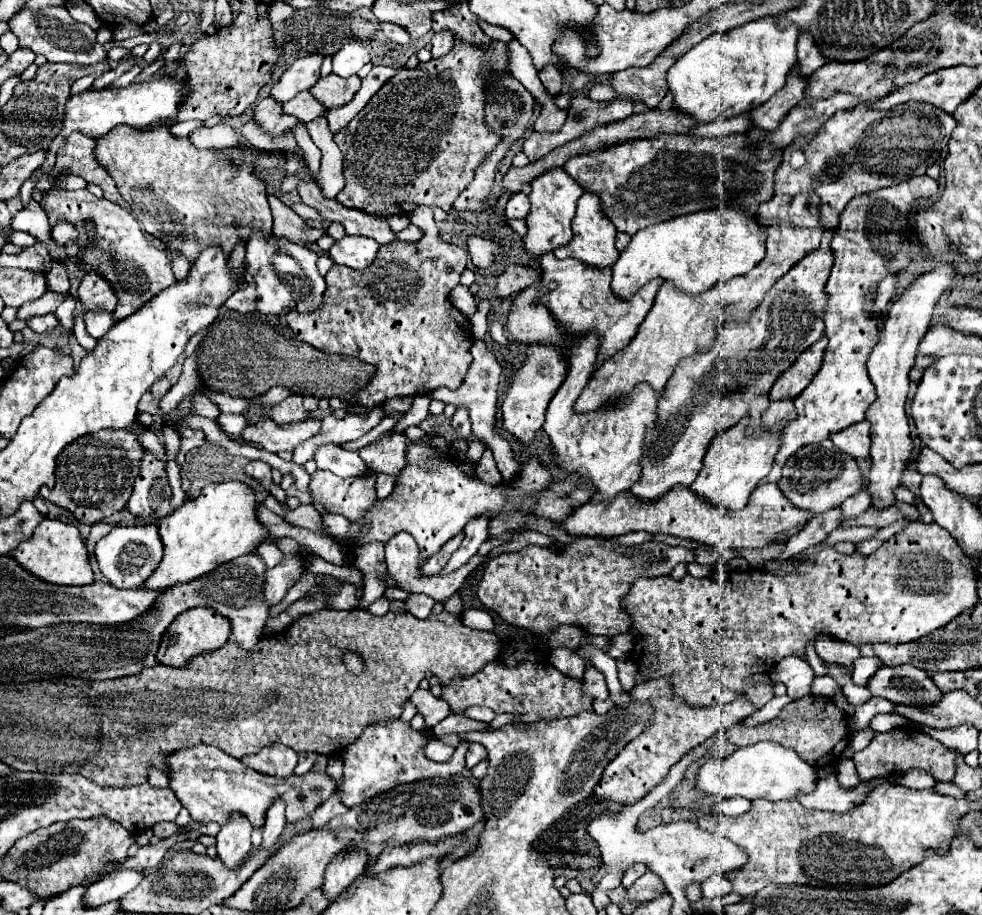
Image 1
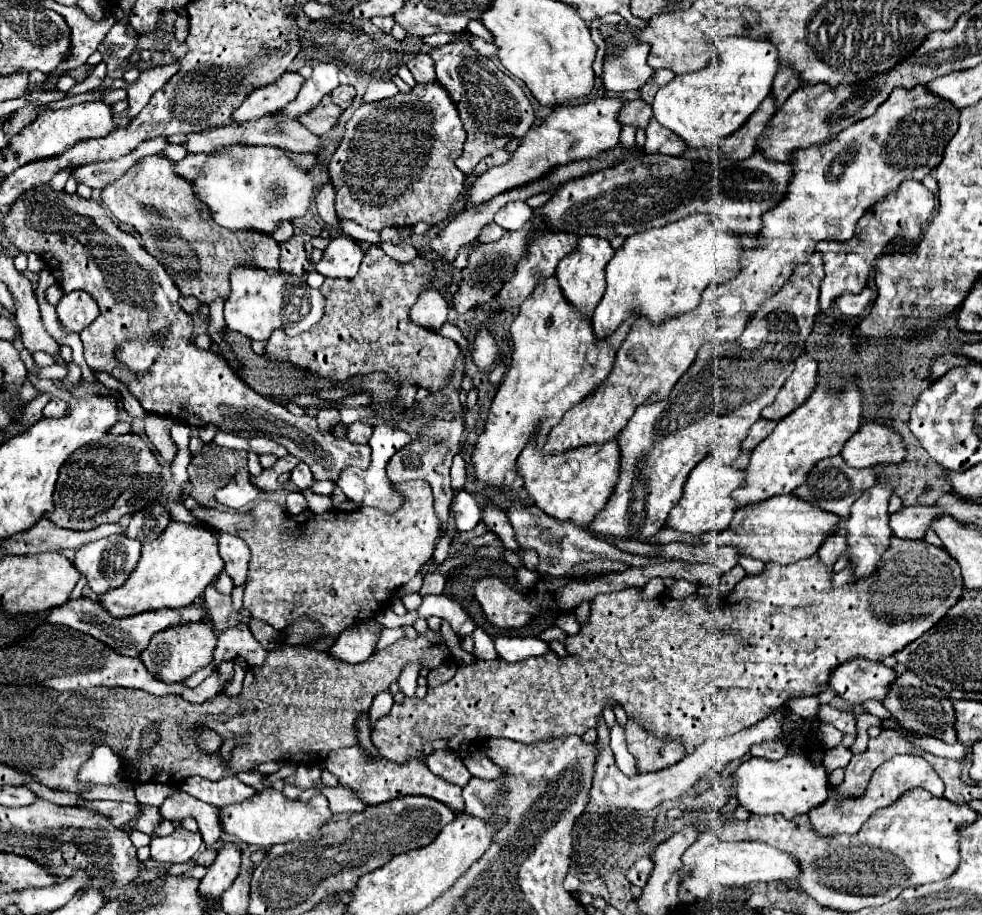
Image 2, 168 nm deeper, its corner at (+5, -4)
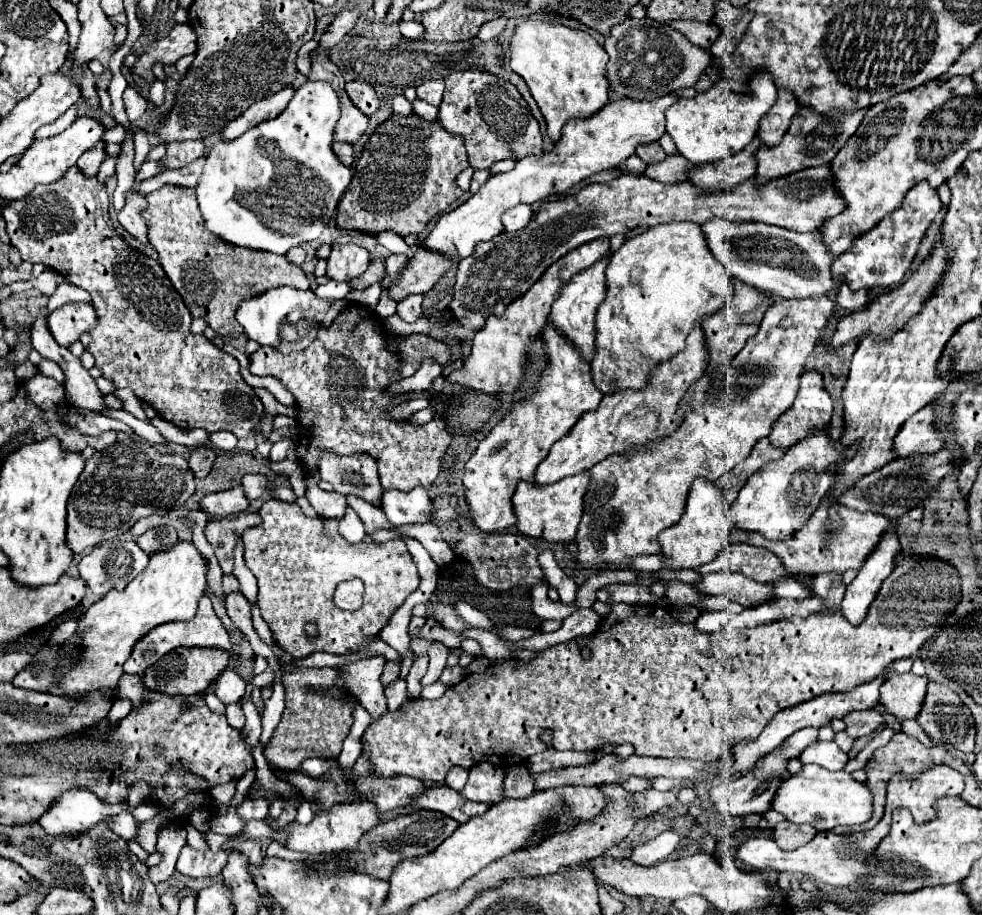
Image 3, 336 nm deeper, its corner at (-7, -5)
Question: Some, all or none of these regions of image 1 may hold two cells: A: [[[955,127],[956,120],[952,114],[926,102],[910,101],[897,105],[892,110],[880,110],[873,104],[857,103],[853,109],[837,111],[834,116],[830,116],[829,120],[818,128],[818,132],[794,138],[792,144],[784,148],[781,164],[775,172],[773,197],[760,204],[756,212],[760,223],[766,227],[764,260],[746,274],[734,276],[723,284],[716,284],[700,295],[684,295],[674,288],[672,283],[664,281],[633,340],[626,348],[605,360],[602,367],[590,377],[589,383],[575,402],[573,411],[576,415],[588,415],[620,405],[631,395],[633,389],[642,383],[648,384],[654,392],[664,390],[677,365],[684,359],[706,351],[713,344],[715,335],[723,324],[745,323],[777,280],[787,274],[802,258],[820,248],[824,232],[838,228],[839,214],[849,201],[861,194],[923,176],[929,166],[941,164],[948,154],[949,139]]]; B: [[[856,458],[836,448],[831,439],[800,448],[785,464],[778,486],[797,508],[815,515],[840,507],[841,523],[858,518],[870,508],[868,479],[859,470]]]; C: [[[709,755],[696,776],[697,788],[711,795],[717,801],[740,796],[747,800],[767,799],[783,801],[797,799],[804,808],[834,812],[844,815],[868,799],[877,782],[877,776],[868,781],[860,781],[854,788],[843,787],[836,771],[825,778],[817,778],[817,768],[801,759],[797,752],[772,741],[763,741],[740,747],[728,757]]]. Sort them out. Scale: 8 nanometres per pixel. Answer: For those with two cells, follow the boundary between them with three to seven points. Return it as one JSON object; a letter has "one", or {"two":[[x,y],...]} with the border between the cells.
{"A":"one","B":{"two":[[865,478],[861,488],[851,495],[840,507]]},"C":{"two":[[818,779],[814,790],[807,794],[799,794],[796,798]]}}

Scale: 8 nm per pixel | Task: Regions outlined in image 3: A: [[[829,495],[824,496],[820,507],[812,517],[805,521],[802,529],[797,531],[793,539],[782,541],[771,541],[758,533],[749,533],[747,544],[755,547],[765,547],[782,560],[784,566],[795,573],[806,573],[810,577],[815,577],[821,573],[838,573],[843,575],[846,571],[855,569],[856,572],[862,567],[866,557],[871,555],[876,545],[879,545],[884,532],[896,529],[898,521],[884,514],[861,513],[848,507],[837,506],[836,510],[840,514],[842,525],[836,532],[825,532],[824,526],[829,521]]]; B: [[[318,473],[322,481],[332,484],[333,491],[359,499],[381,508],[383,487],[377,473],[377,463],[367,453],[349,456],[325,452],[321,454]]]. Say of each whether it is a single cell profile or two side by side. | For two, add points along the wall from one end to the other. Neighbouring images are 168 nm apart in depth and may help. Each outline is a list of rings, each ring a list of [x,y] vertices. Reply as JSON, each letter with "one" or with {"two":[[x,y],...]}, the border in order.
{"A":"one","B":"one"}

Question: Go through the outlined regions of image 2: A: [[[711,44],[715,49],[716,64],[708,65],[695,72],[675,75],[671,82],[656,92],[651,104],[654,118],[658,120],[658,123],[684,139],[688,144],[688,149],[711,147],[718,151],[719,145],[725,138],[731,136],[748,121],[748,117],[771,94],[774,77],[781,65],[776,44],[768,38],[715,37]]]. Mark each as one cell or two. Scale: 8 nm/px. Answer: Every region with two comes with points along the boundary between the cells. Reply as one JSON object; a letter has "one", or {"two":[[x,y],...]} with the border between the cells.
{"A":"one"}

